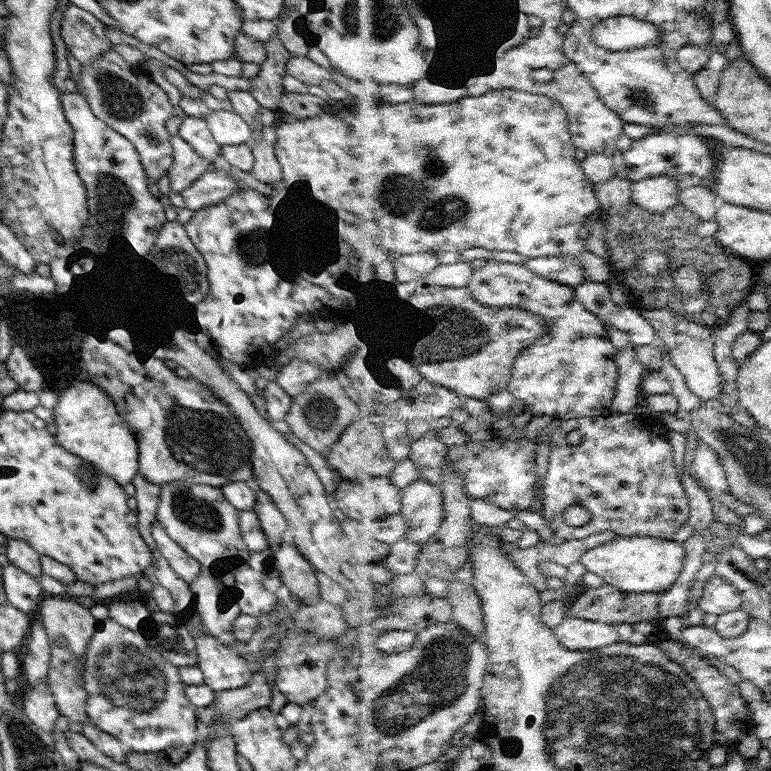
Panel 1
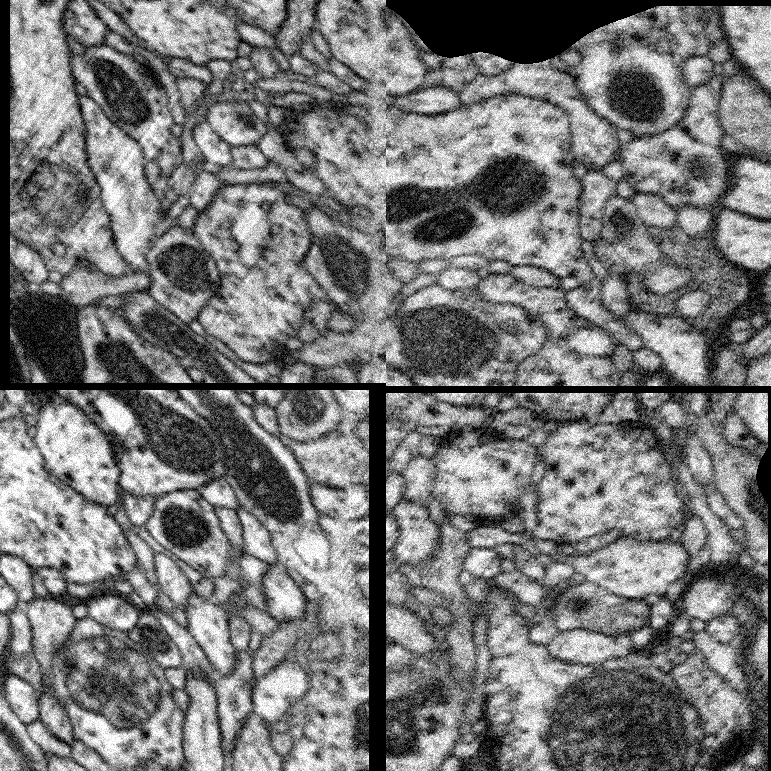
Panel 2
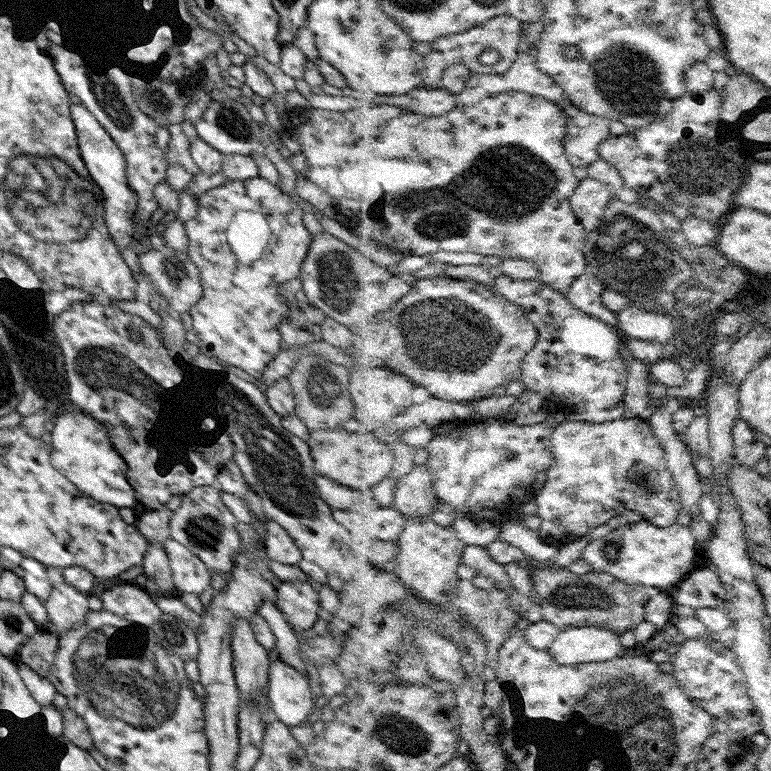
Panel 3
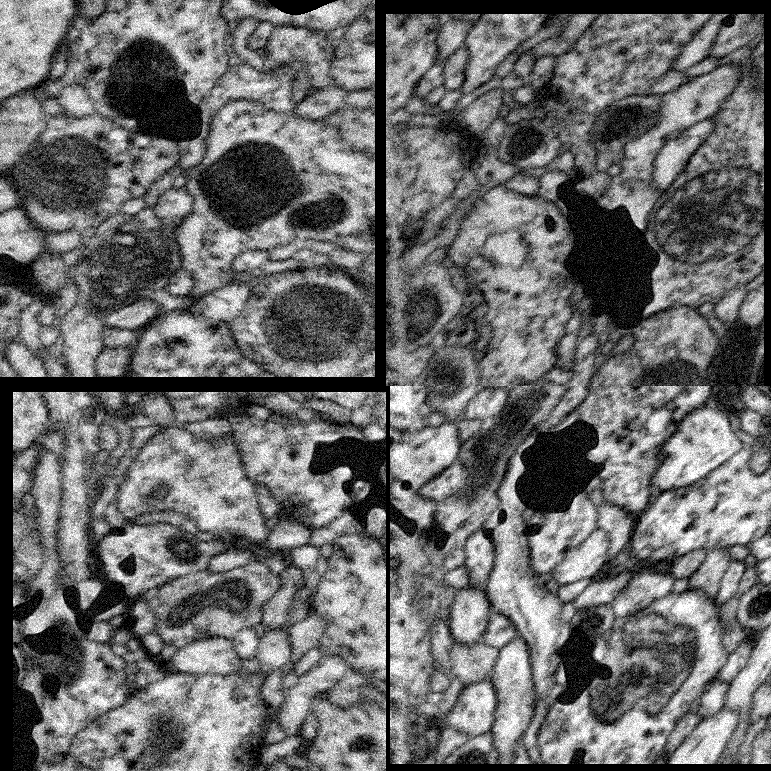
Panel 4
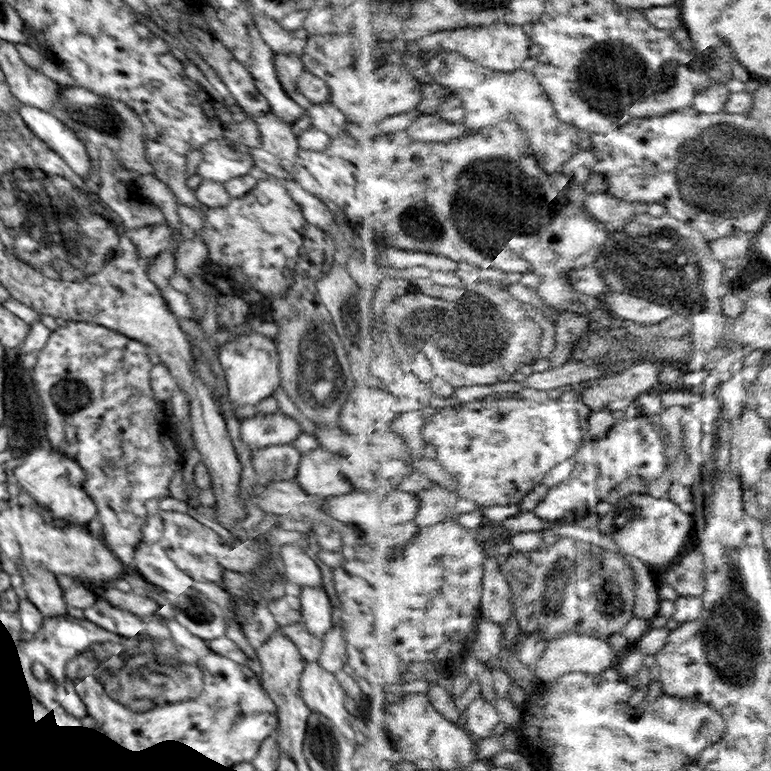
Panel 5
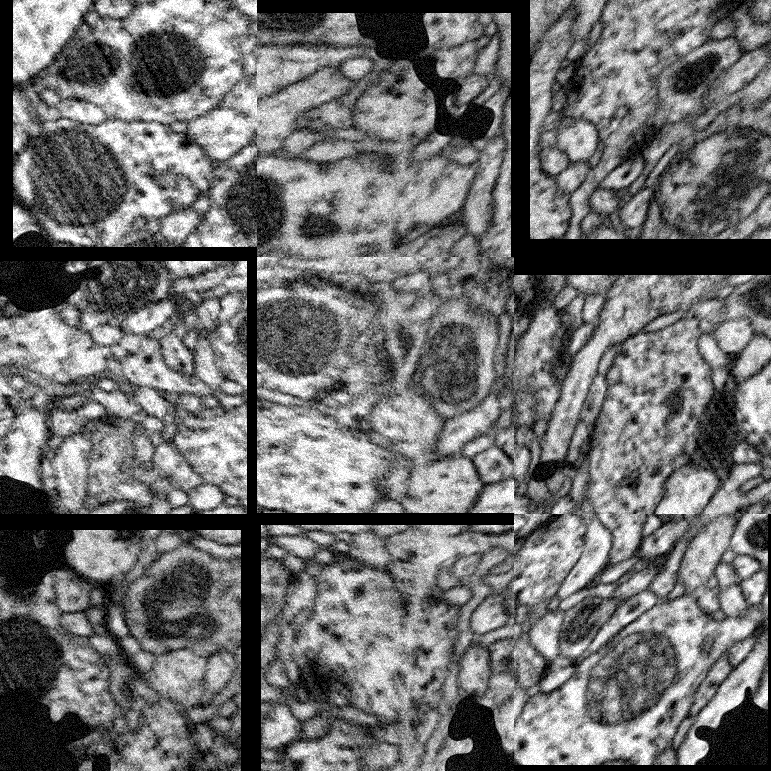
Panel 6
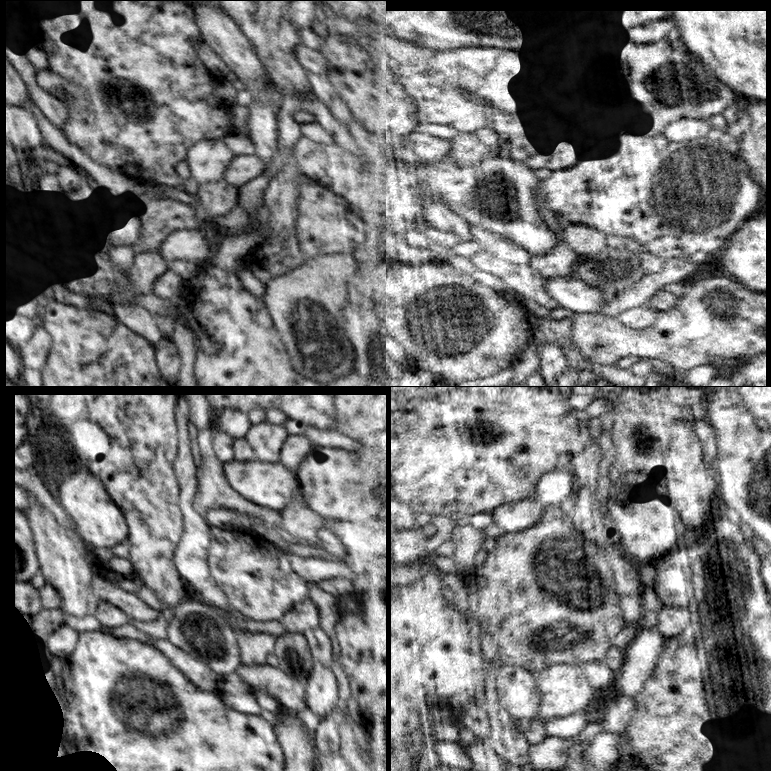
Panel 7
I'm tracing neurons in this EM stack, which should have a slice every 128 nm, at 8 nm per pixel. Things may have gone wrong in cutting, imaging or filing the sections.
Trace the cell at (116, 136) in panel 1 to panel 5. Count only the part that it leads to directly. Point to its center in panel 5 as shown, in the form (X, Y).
(51, 131)

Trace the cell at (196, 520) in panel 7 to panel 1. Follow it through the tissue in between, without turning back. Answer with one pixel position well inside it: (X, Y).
(181, 563)

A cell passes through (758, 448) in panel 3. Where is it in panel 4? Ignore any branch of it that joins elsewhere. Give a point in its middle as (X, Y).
(80, 681)

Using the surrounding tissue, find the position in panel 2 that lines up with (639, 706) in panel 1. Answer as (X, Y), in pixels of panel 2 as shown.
(635, 713)

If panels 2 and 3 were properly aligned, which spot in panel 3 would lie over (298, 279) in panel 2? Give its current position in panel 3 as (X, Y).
(288, 282)

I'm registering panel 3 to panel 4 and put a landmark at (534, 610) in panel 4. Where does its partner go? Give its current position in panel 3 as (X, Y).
(232, 612)

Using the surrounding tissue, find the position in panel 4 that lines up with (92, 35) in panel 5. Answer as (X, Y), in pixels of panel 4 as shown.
(653, 41)

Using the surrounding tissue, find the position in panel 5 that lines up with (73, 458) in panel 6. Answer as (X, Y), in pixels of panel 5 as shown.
(687, 443)

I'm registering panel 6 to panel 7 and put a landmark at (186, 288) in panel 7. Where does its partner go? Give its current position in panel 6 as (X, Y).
(569, 317)

